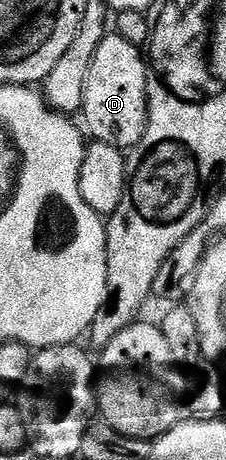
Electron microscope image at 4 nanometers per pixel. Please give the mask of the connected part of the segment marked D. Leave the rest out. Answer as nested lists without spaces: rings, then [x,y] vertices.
[[[109,33],[101,45],[97,45],[93,65],[89,65],[89,77],[85,77],[85,97],[81,112],[86,134],[94,142],[130,149],[137,145],[137,141],[141,141],[147,128],[148,74],[144,52],[121,36]]]

